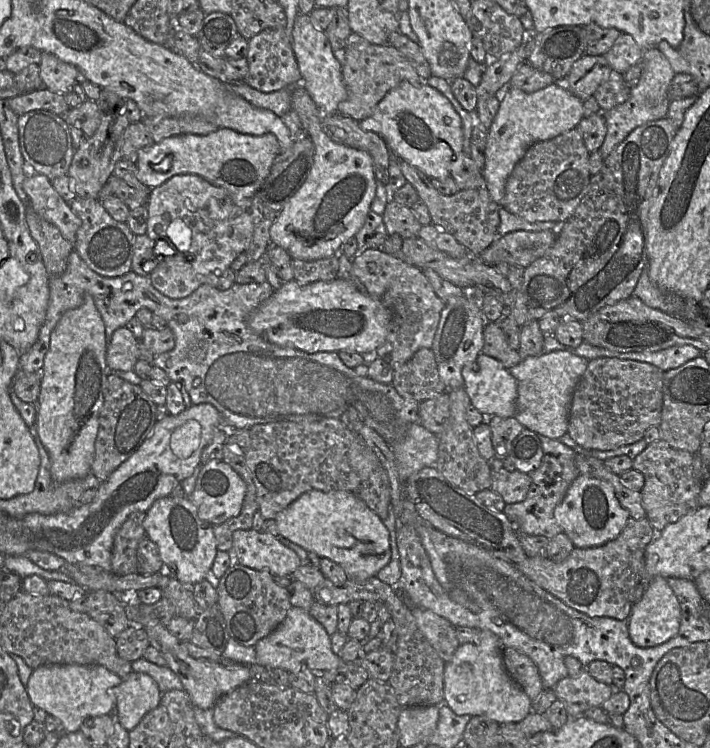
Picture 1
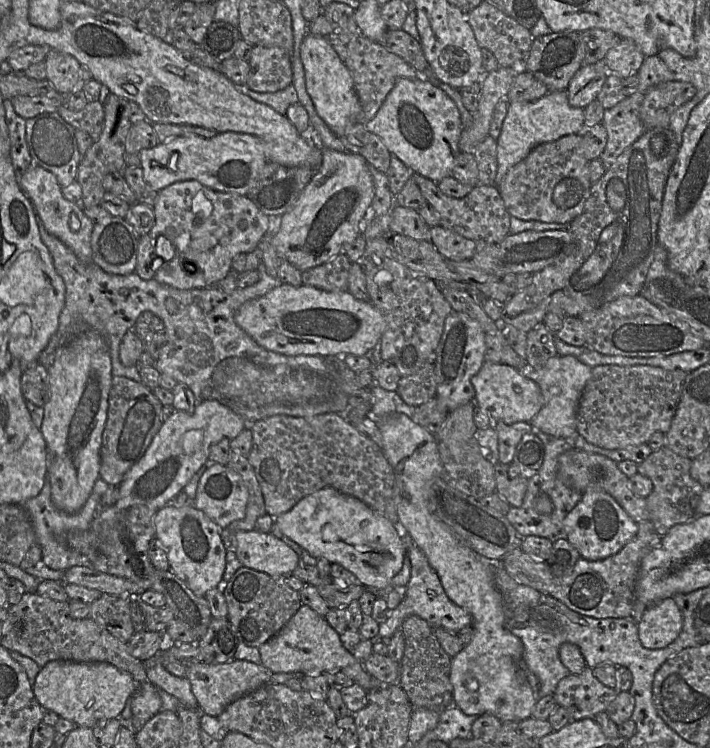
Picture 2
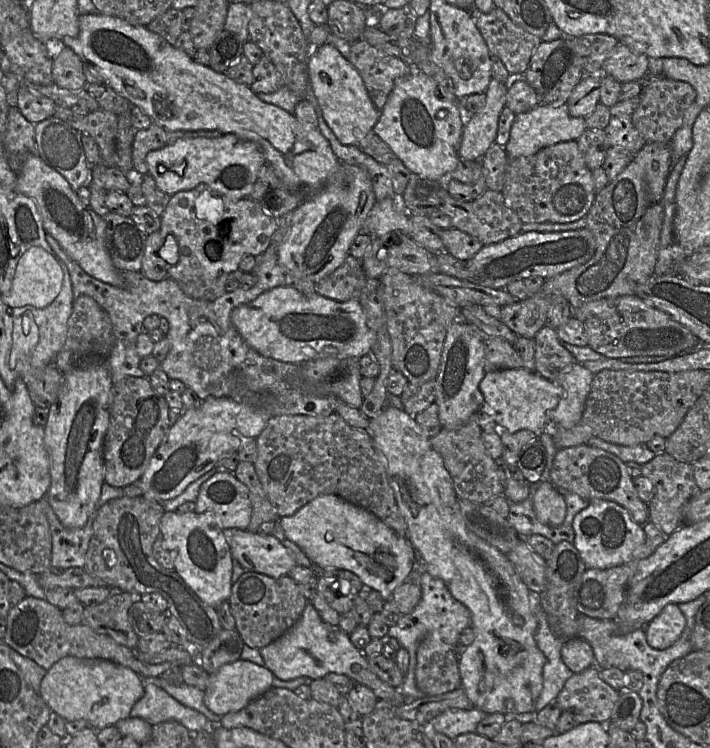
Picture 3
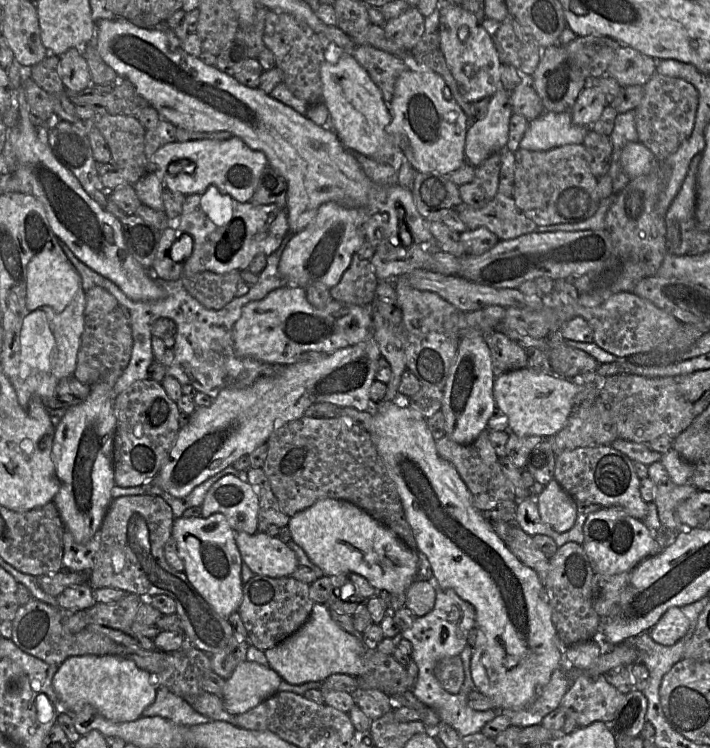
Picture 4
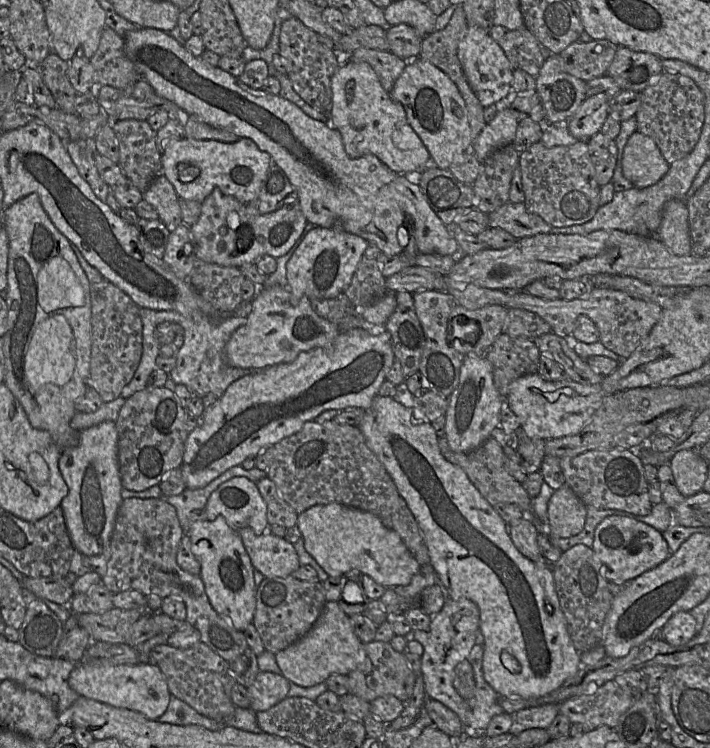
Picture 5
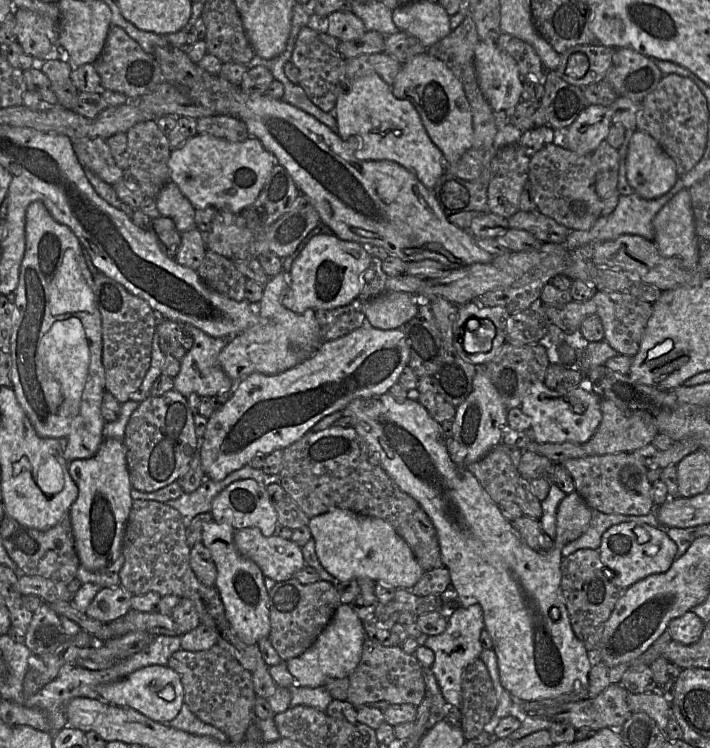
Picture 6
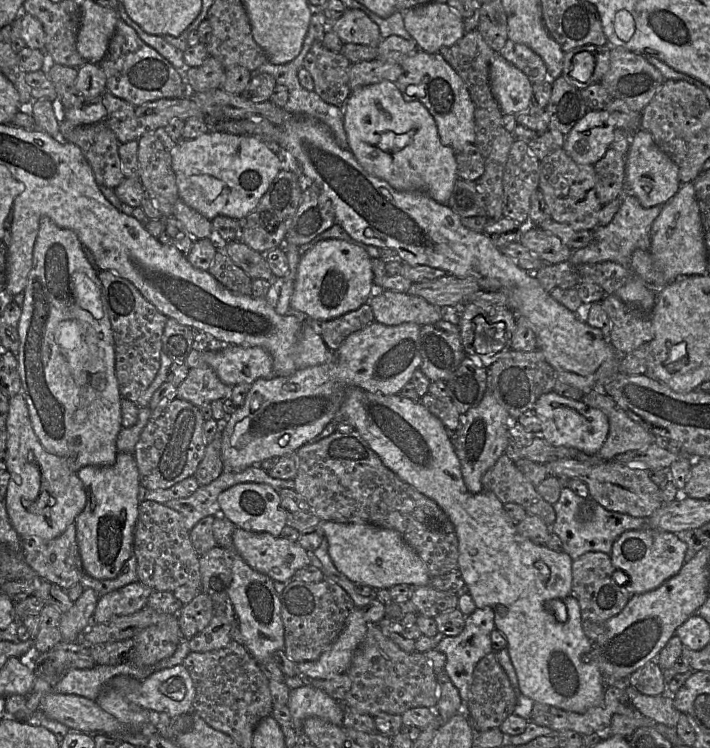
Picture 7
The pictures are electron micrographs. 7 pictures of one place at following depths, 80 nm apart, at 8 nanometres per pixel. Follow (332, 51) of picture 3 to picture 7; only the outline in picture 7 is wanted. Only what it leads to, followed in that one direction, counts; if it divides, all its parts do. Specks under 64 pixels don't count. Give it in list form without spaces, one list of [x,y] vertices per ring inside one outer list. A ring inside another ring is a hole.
[[[382,81],[352,90],[344,107],[339,108],[344,111],[348,149],[367,173],[386,181],[396,190],[423,191],[436,202],[447,205],[458,179],[456,154],[442,144],[436,122],[421,102],[406,101],[395,82]]]

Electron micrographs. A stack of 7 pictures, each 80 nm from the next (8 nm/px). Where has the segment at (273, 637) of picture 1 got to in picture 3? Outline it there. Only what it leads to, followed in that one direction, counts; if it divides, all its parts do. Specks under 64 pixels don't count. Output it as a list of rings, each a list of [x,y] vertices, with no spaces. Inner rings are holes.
[[[311,603],[306,605],[299,620],[287,632],[260,649],[260,652],[265,666],[281,680],[292,680],[298,677],[309,677],[314,680],[324,678],[330,673],[344,674],[356,683],[369,687],[379,700],[399,705],[411,702],[400,688],[394,688],[380,679],[372,671],[363,652],[353,645],[349,634],[338,626],[325,622]]]

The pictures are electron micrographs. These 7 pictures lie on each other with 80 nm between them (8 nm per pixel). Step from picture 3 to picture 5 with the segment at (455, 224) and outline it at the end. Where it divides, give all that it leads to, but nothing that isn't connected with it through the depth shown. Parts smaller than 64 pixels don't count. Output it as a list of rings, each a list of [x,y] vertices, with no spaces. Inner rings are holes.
[[[509,201],[489,213],[488,218],[490,228],[501,228],[517,239],[548,234],[552,231],[552,226],[540,216],[529,212],[524,203]]]

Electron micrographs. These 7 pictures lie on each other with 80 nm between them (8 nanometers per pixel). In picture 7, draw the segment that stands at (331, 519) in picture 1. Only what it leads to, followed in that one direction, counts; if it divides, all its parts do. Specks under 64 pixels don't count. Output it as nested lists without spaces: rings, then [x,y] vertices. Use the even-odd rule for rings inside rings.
[[[321,521],[318,526],[328,541],[335,568],[357,585],[389,589],[395,585],[428,586],[431,576],[424,561],[395,530],[368,523]]]

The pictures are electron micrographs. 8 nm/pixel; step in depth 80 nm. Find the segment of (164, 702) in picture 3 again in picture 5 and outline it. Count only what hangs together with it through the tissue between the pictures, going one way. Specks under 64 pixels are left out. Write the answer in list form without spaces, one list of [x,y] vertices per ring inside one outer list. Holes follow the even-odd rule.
[[[173,695],[170,697],[167,710],[157,721],[181,726],[199,725],[212,731],[220,730],[225,726],[223,723],[200,714],[187,703]]]

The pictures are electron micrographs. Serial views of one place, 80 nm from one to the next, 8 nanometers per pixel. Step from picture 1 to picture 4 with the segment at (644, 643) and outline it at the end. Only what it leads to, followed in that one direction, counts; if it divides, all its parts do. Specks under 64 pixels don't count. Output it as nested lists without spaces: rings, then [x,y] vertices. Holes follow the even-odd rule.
[[[679,607],[669,608],[649,630],[652,640],[663,646],[672,646],[682,639],[689,628],[689,620]]]

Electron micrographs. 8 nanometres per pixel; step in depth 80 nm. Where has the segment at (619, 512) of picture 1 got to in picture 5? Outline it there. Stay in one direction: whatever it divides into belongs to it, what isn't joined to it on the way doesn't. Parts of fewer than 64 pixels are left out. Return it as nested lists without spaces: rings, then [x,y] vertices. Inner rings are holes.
[[[609,516],[595,529],[592,550],[602,568],[603,576],[616,584],[625,584],[663,563],[671,555],[668,544],[650,525],[626,516]]]

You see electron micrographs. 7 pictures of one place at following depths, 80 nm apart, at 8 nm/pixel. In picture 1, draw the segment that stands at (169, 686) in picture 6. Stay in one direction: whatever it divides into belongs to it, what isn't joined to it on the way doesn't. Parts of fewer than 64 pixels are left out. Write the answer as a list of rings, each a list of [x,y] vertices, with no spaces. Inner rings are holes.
[[[46,664],[33,670],[26,690],[33,706],[60,720],[63,732],[78,732],[86,719],[115,711],[116,688],[121,682],[120,676],[101,665]]]

